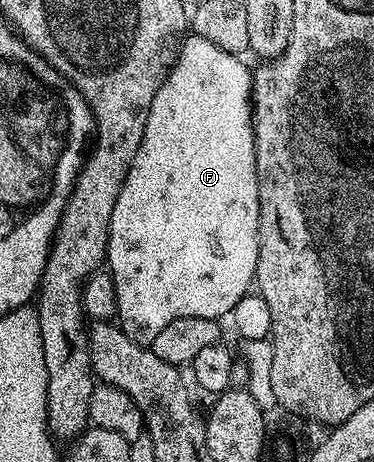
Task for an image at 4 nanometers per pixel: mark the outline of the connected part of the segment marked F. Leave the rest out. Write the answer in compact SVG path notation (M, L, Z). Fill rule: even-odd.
M188 36L184 39L184 44L180 48L179 54L176 56L176 62L172 66L172 71L168 73L168 79L160 85L158 92L154 96L154 100L150 104L150 112L146 120L146 128L142 136L142 144L138 148L138 152L134 156L134 160L130 164L130 172L126 172L126 180L122 184L122 192L118 192L118 200L114 203L114 216L110 216L110 228L108 229L108 257L106 259L107 269L112 275L114 284L116 285L116 295L118 296L118 325L126 336L130 336L130 340L141 344L151 344L156 338L156 332L161 330L165 322L173 322L179 318L215 318L217 320L231 315L232 310L243 300L244 296L253 289L254 279L256 276L256 265L258 264L258 244L260 243L260 209L258 208L258 176L256 175L256 157L254 156L254 132L252 131L252 76L253 71L247 70L240 63L241 59L235 54L227 54L222 52L222 48L214 48L214 44L210 44L210 40L202 40L195 36Z

